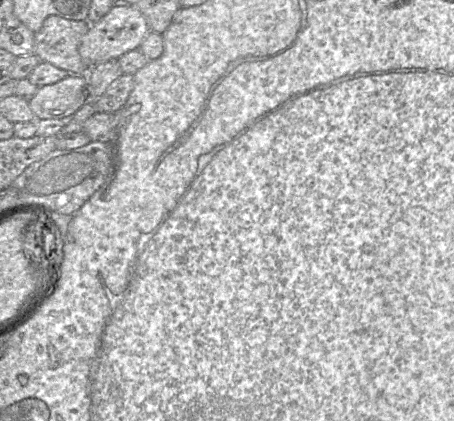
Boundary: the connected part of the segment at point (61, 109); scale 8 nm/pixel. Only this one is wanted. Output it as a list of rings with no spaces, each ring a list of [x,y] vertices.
[[[68,74],[64,79],[38,88],[37,93],[29,99],[29,106],[36,119],[69,119],[87,100],[86,75]]]

